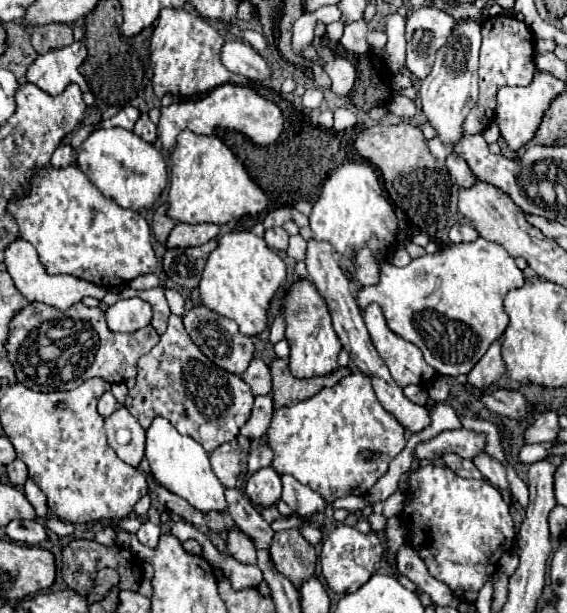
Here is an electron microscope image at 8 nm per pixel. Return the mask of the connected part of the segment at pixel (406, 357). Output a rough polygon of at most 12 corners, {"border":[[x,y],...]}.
{"border":[[377,304],[363,320],[393,380],[429,386],[437,372],[389,330]]}

